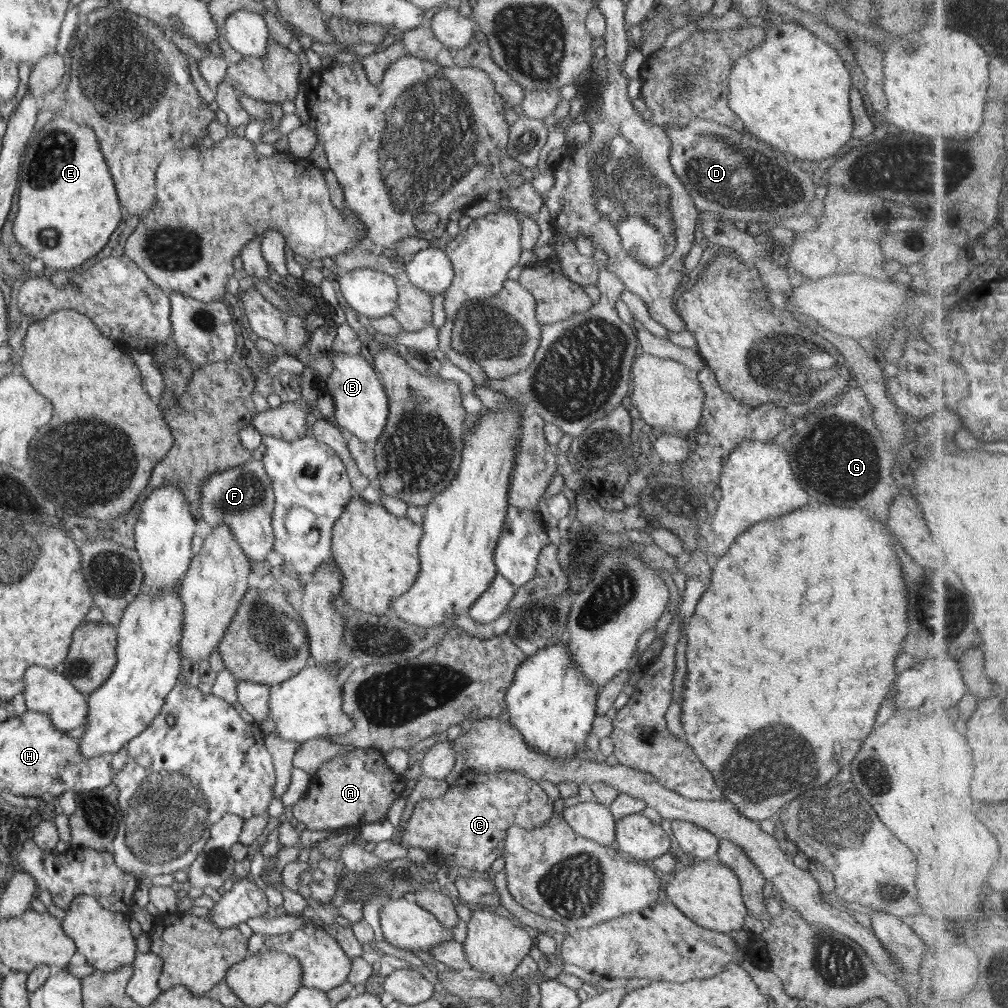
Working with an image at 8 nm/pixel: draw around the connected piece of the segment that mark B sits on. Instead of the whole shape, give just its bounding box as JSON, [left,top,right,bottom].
[317,353,389,442]

